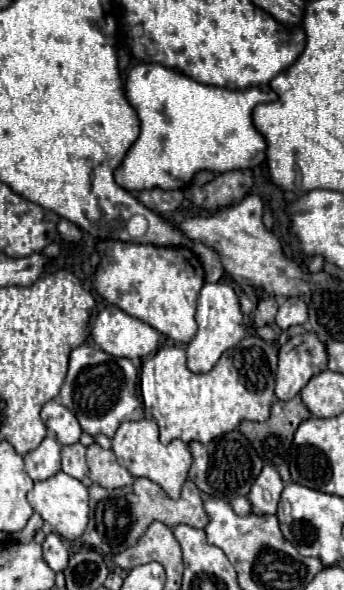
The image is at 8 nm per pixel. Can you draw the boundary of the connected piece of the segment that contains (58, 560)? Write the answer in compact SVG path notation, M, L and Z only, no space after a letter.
M56 533L46 535L46 539L42 543L42 549L44 549L44 559L46 559L46 563L50 565L52 571L64 571L66 569L68 551L66 551L62 539Z

